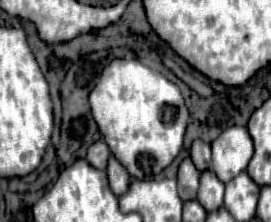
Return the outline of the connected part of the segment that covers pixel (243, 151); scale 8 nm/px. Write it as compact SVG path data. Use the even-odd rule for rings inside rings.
M231 126L213 140L211 150L211 170L217 174L221 182L229 182L247 168L253 156L253 140L247 128Z

